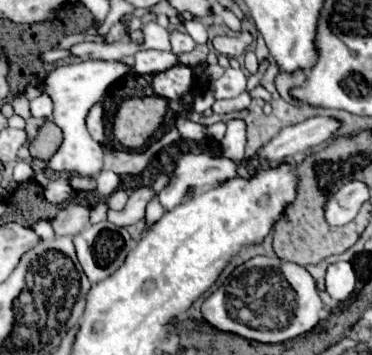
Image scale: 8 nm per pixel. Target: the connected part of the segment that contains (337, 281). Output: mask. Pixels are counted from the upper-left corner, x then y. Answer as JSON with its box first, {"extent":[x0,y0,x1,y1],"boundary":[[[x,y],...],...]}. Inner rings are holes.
{"extent":[326,261,356,301],"boundary":[[[338,261],[332,263],[326,271],[326,291],[332,299],[344,301],[356,287],[356,273],[350,263]]]}

